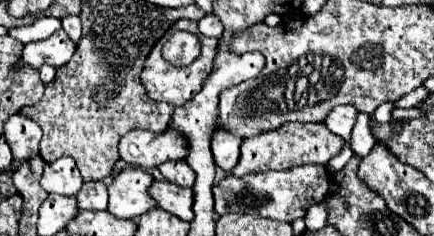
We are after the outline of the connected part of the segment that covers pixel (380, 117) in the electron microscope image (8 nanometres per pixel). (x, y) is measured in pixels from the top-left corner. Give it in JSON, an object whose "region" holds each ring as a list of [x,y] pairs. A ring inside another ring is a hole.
{"region":[[[382,103],[382,105],[374,111],[372,119],[378,121],[378,123],[388,123],[388,121],[392,119],[392,109],[394,109],[394,107],[396,107],[394,103]]]}

